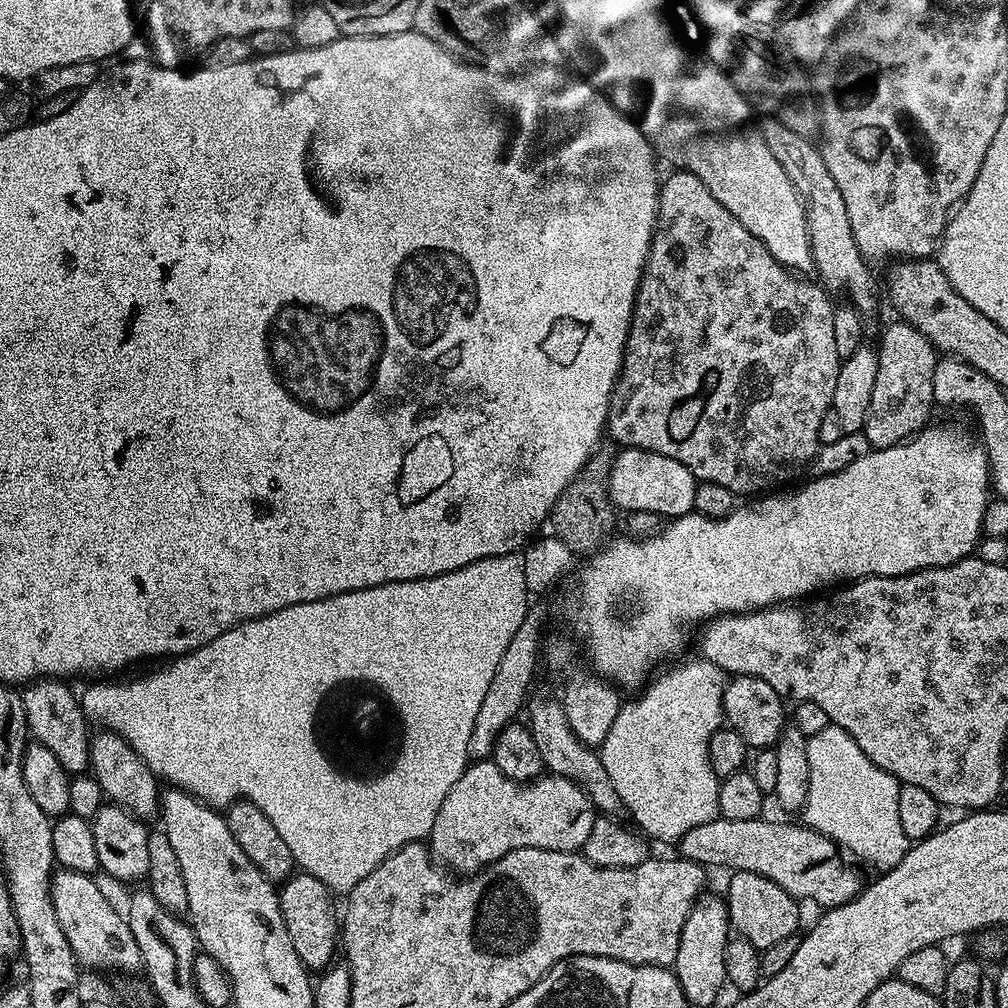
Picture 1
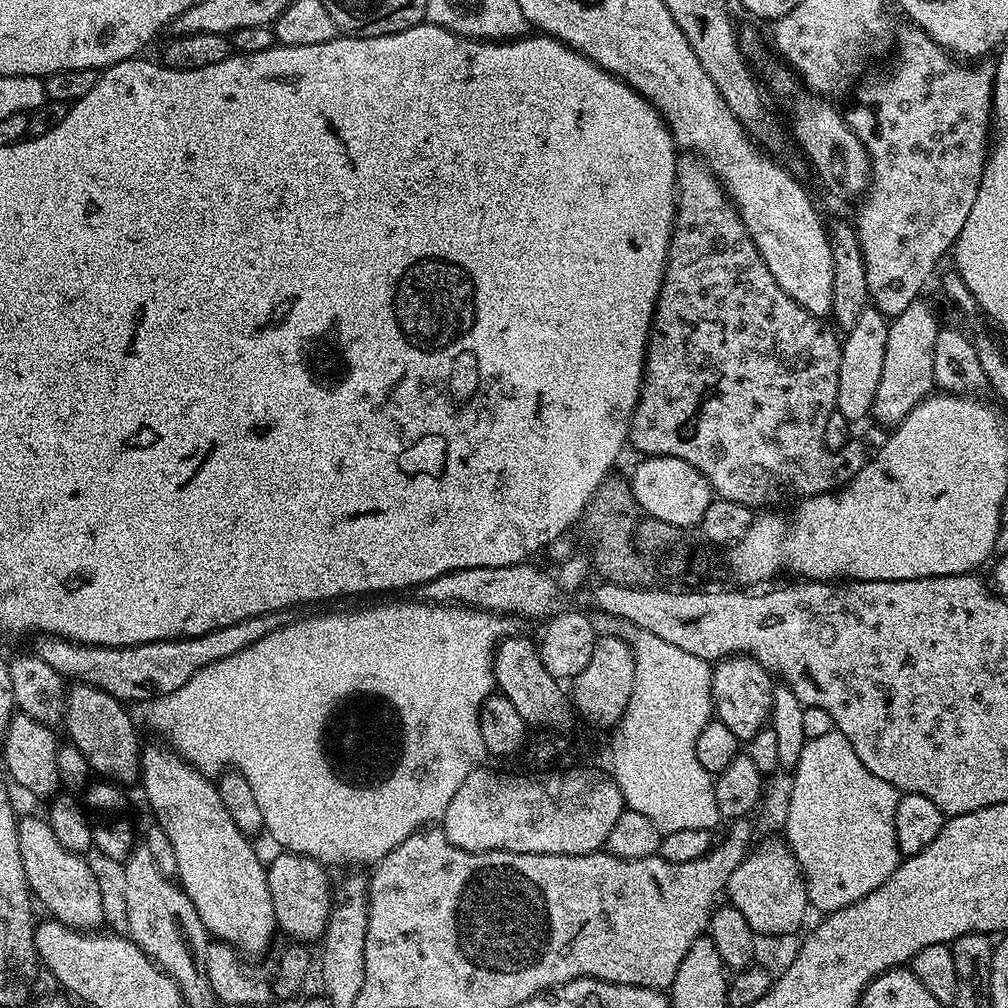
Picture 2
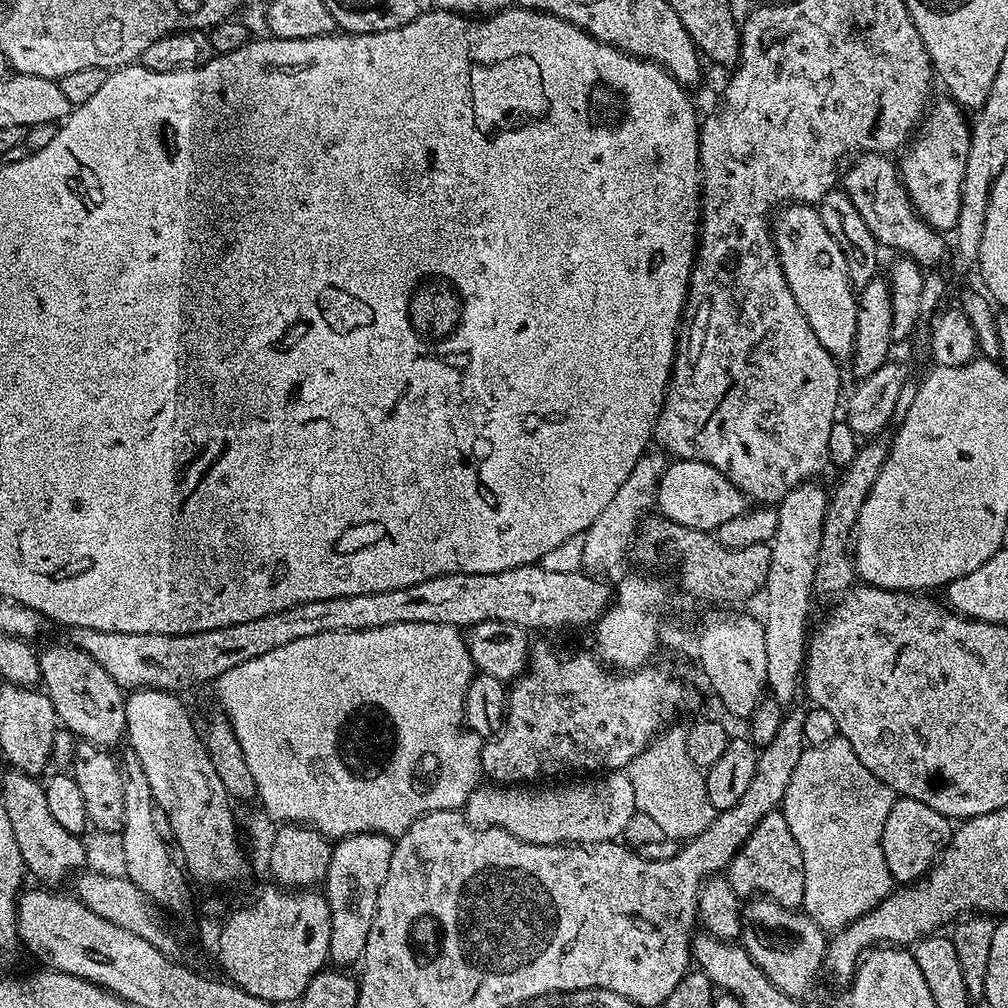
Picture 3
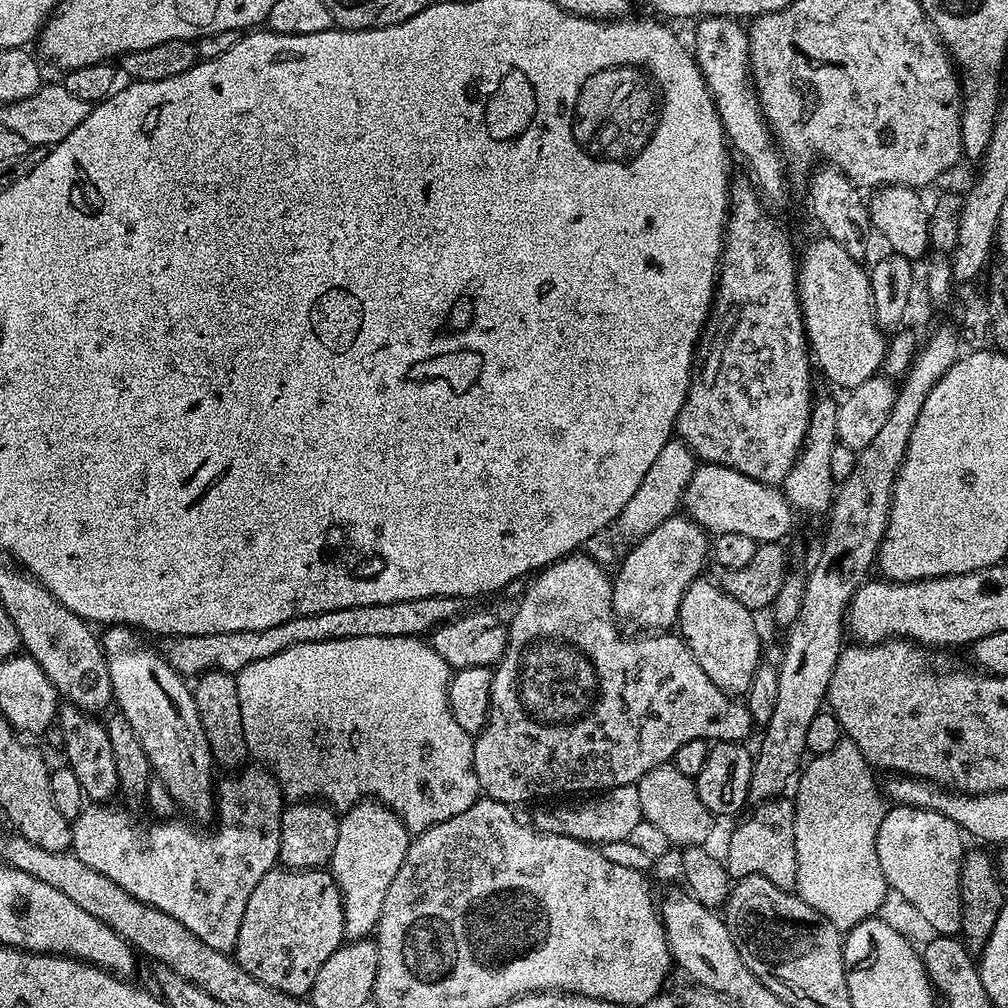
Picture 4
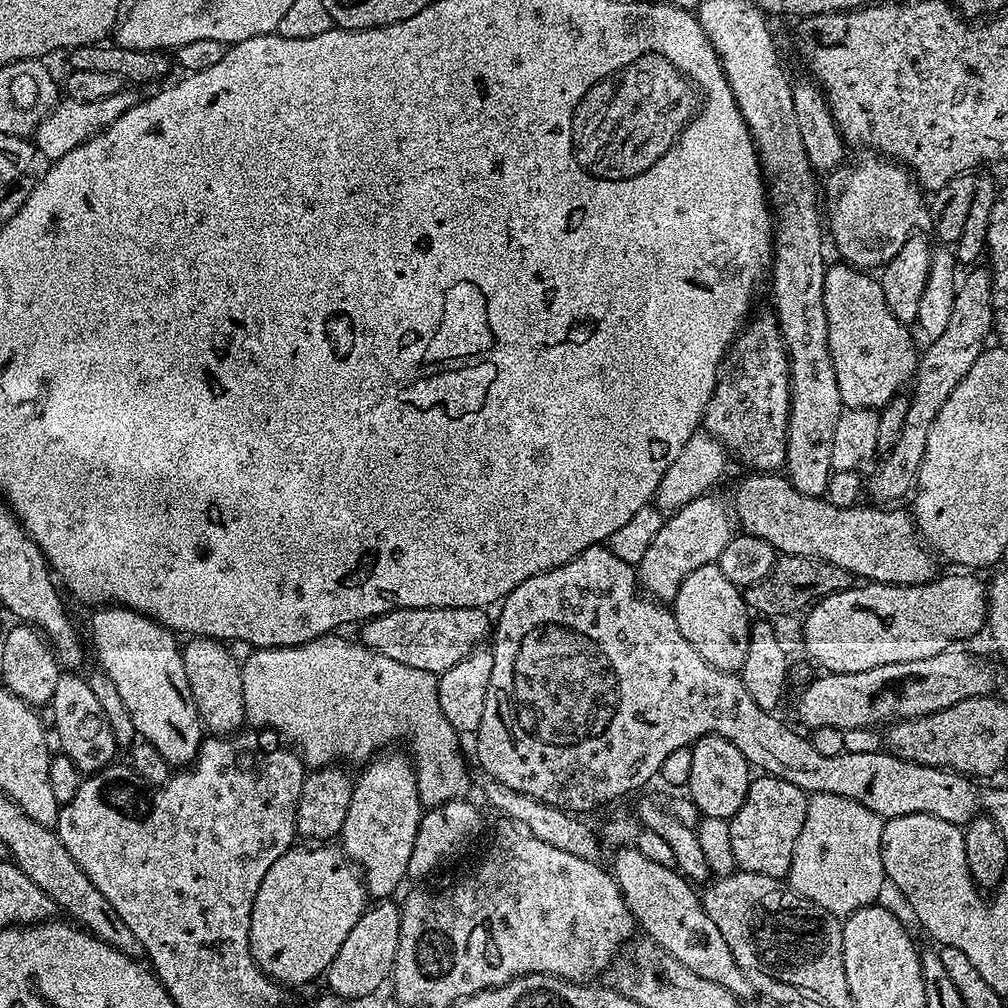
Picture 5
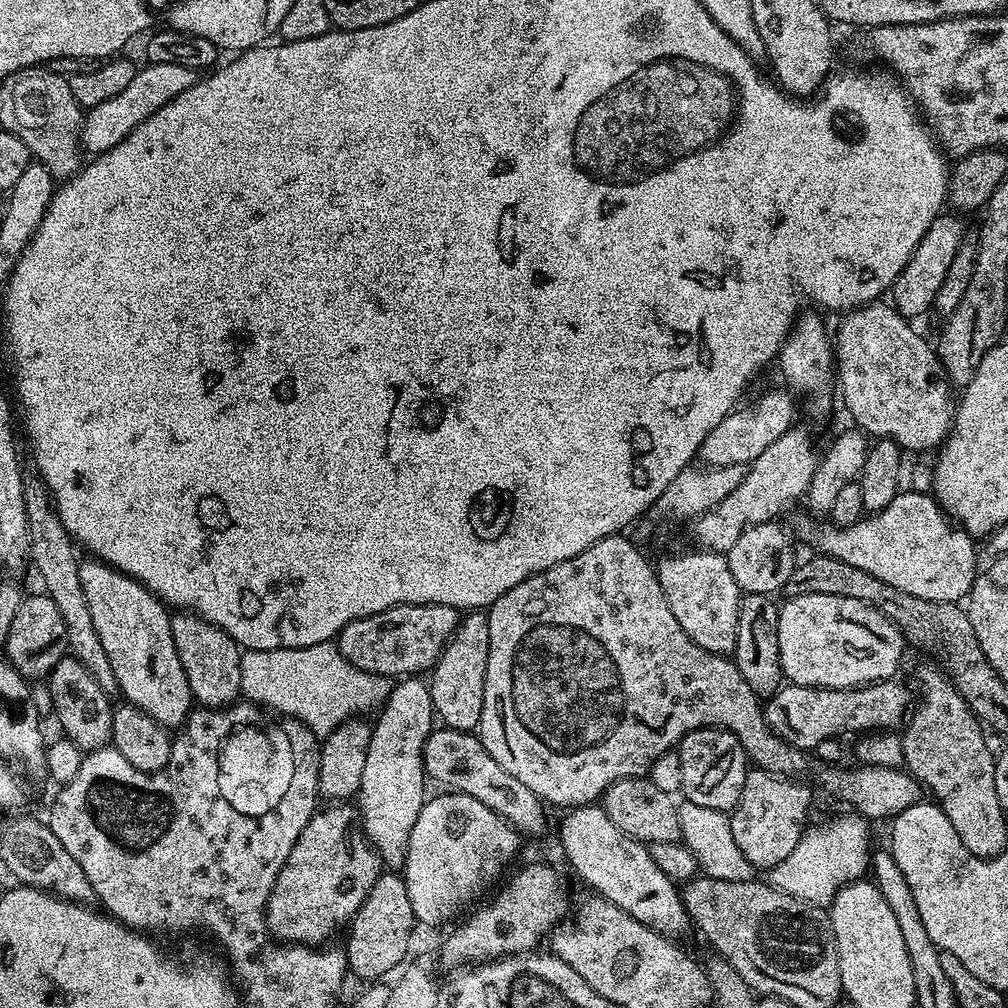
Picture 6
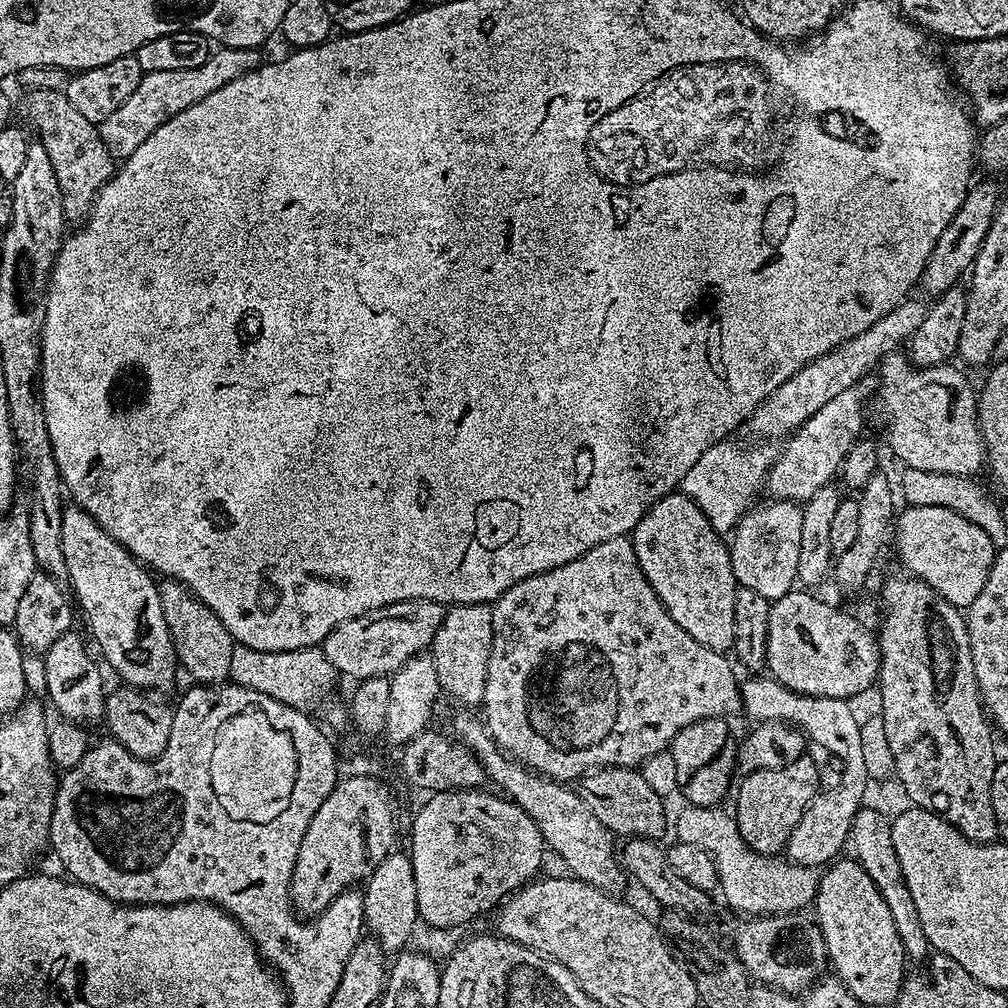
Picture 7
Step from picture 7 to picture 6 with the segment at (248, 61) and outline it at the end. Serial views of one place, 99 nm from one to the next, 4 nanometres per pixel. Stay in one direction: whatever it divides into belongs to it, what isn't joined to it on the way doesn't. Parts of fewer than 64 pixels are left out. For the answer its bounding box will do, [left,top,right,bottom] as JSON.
[78,62,198,154]

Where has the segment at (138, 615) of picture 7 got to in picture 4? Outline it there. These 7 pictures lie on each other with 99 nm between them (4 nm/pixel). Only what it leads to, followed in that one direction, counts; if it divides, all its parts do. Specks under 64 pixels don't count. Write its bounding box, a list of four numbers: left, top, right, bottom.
[102,624,214,821]

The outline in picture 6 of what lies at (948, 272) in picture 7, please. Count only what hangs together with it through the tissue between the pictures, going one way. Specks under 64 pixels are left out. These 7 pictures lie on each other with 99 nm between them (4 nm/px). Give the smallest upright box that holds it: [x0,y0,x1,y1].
[890,214,966,318]

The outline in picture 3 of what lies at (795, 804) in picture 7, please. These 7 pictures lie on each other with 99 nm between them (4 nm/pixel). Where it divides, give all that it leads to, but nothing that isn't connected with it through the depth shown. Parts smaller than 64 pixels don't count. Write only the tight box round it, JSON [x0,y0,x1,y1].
[726,811,806,909]

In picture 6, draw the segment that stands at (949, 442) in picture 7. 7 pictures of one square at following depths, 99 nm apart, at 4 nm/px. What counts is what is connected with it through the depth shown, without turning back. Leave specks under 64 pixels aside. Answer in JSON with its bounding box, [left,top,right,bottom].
[834,302,954,452]

